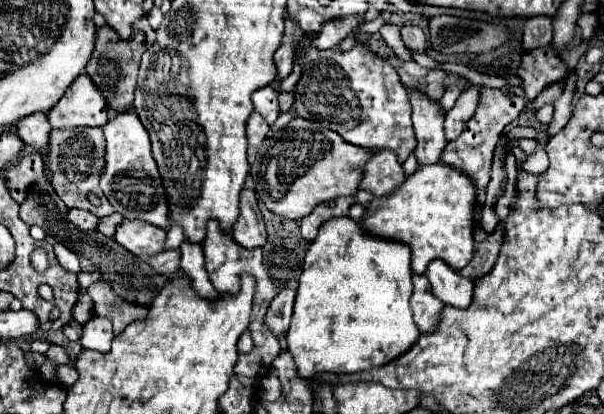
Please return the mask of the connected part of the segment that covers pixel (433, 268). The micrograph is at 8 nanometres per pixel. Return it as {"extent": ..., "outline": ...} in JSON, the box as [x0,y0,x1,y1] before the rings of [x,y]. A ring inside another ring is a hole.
{"extent":[426,260,472,308],"outline":[[[432,260],[426,268],[426,276],[432,284],[432,294],[444,304],[466,308],[472,302],[472,280],[458,276],[444,260]]]}

